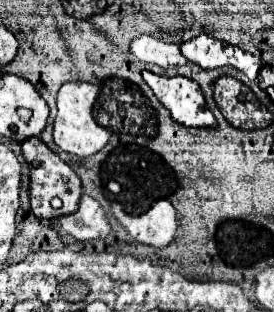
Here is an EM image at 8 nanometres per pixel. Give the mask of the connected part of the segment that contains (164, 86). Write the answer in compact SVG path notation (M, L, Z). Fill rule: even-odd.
M142 71L144 81L154 91L158 101L170 111L172 119L186 127L214 127L216 119L206 107L204 95L192 79L184 75L156 75Z

